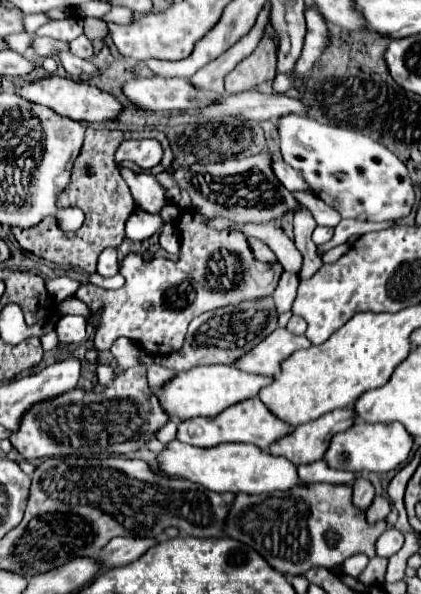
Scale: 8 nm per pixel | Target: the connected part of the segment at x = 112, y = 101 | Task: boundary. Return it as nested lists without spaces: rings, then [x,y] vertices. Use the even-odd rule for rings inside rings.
[[[49,76],[49,78],[43,78],[43,80],[33,80],[29,86],[21,88],[17,94],[31,100],[31,102],[45,104],[61,116],[69,116],[73,120],[89,122],[89,124],[99,124],[99,122],[113,120],[123,112],[123,104],[117,96],[99,90],[97,86],[93,86],[89,82],[75,82],[71,78],[61,78],[61,76]]]

